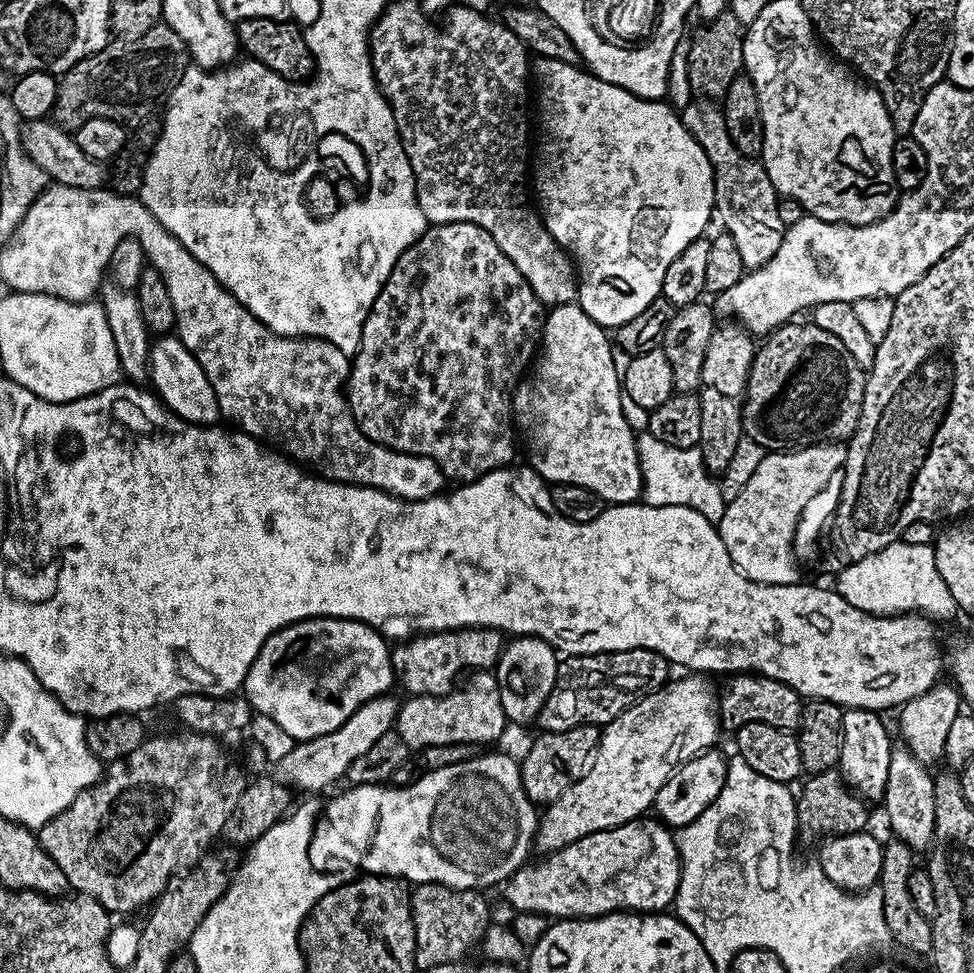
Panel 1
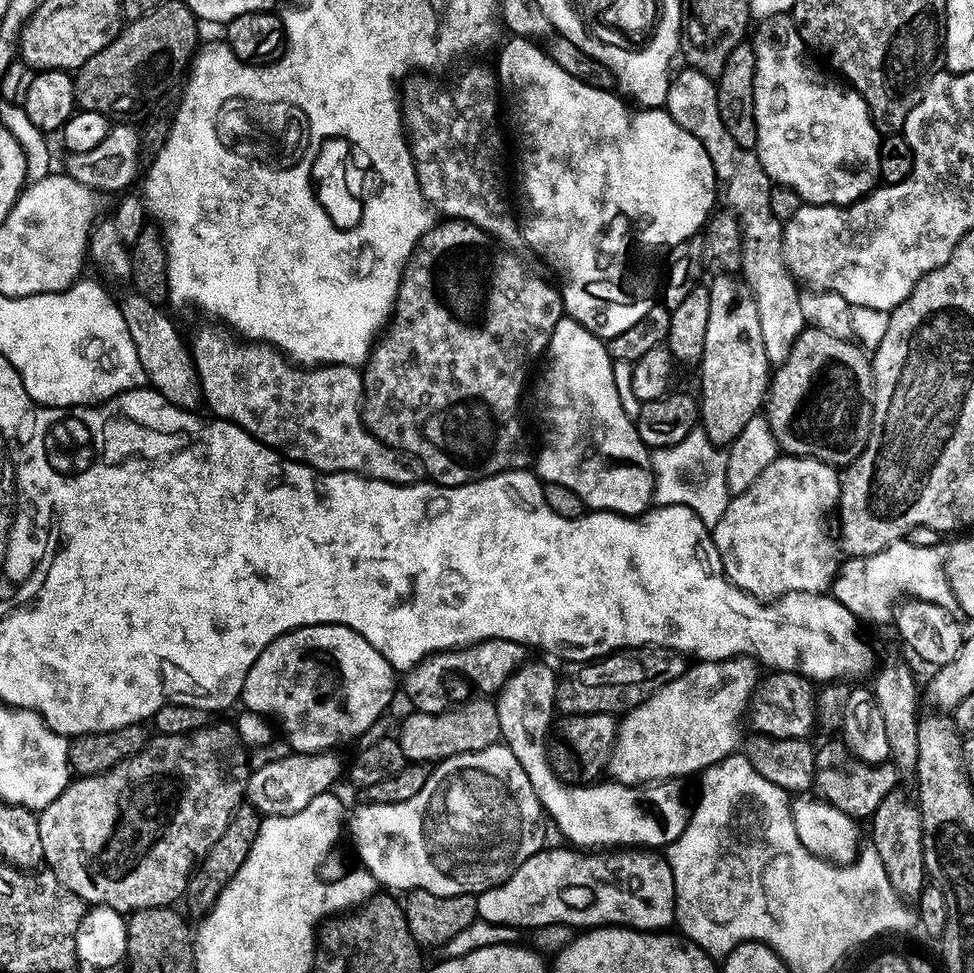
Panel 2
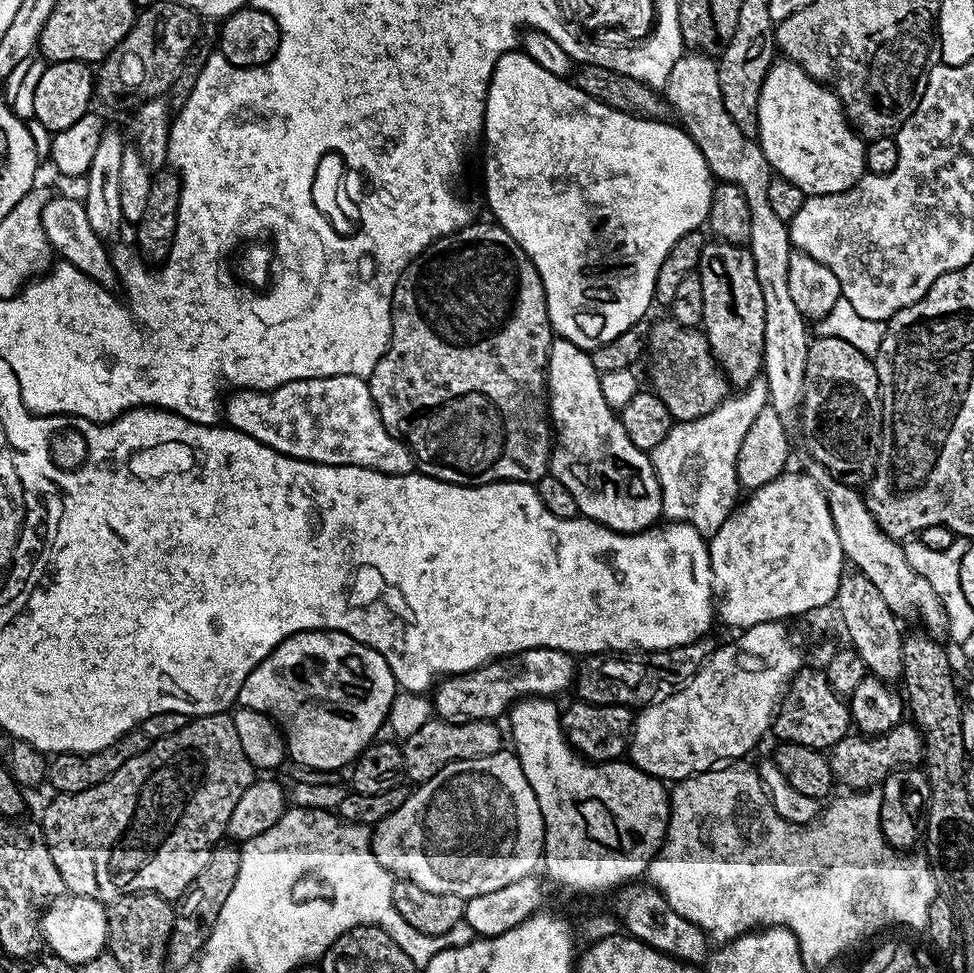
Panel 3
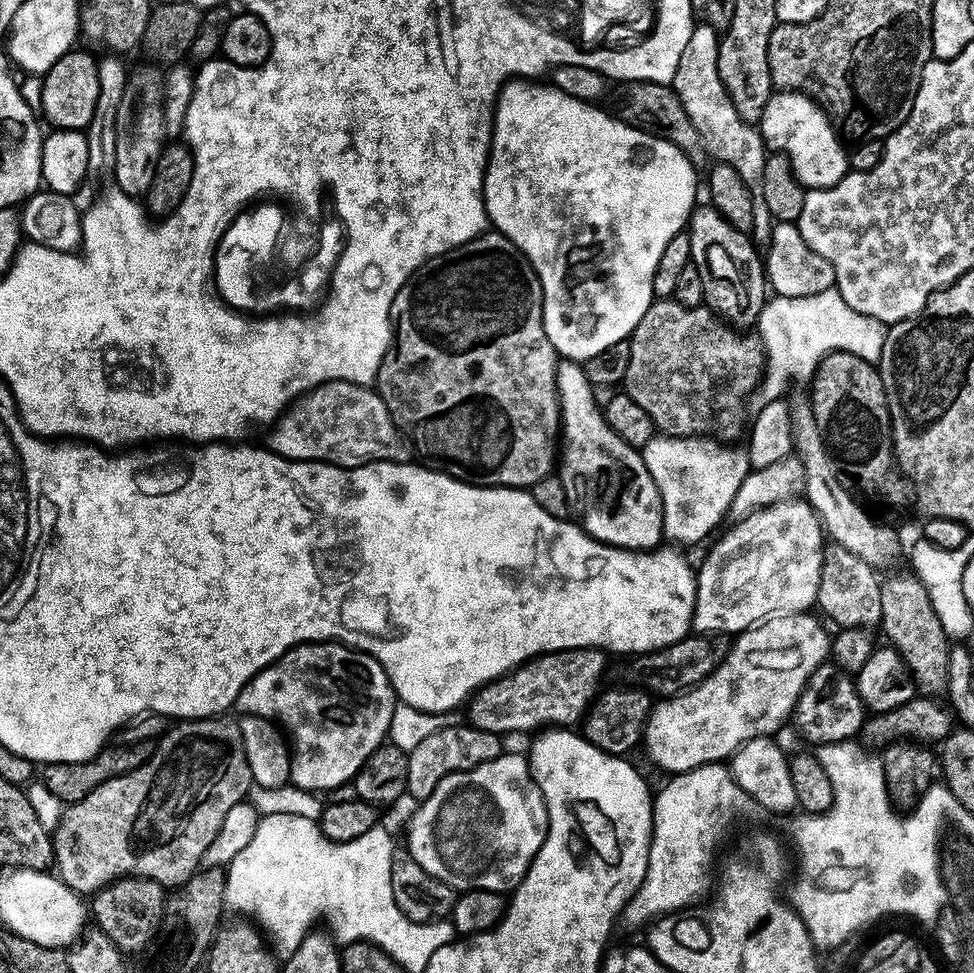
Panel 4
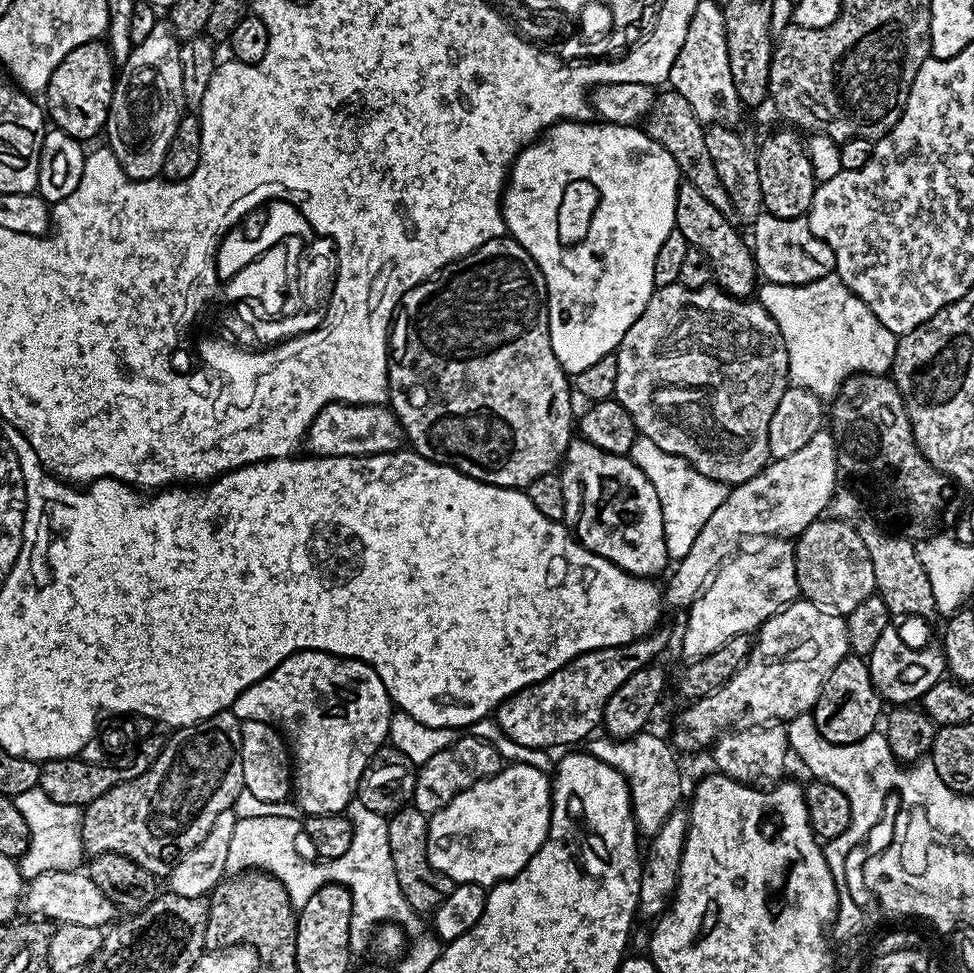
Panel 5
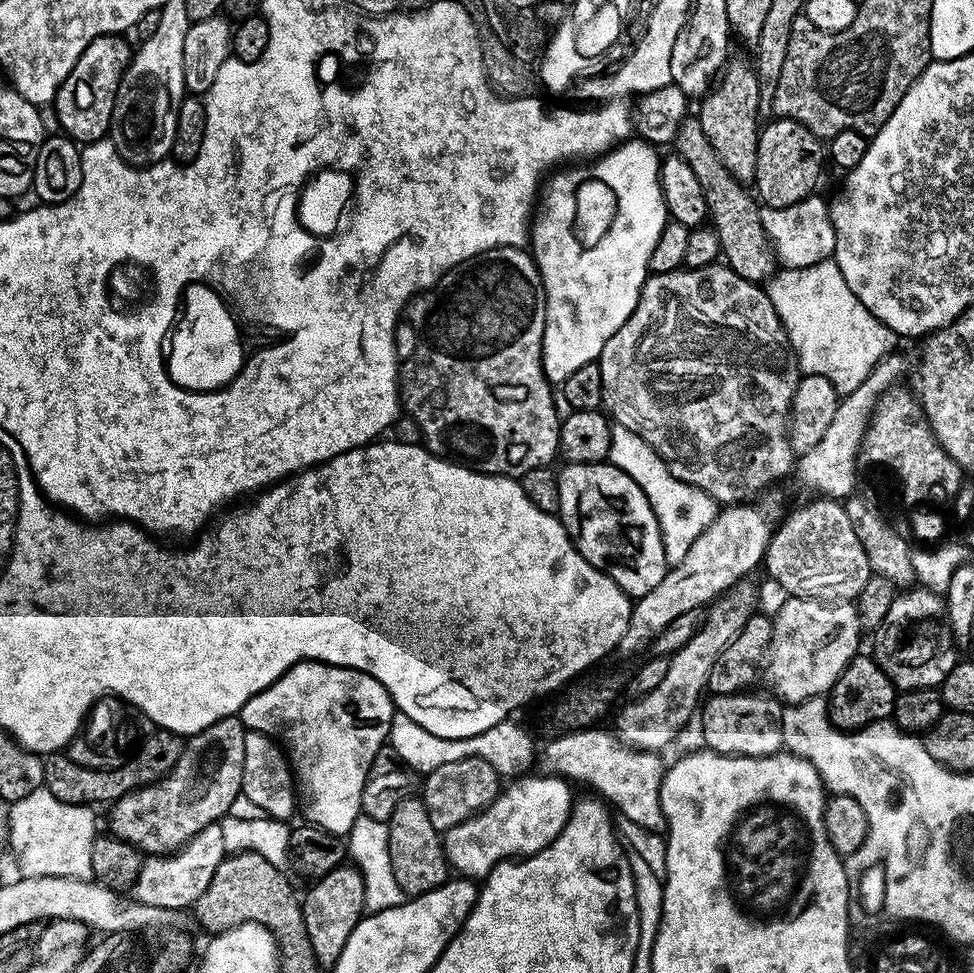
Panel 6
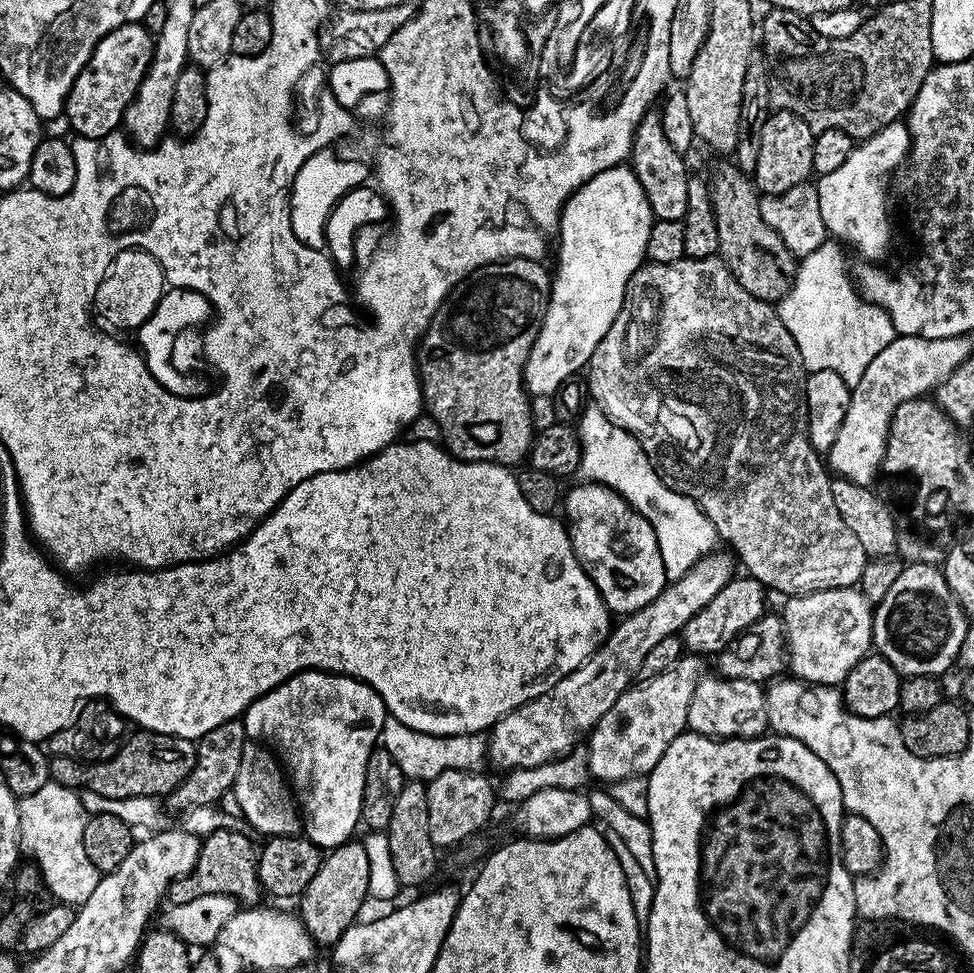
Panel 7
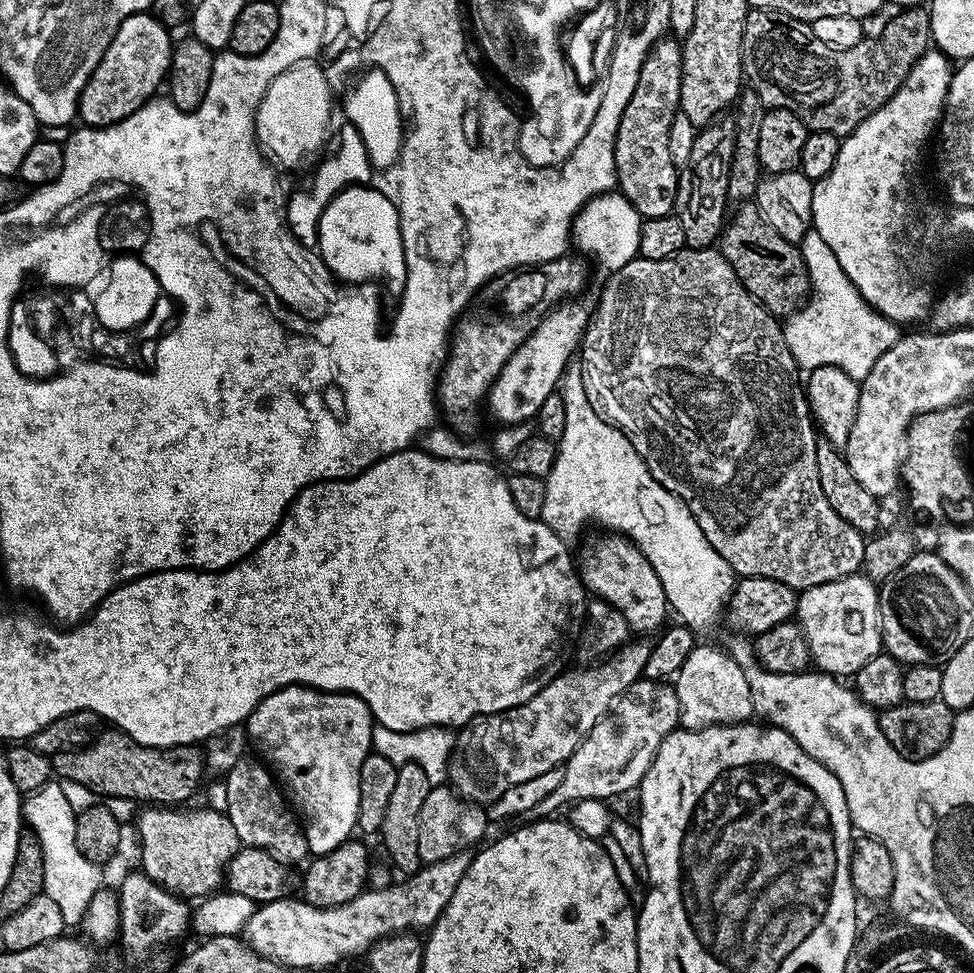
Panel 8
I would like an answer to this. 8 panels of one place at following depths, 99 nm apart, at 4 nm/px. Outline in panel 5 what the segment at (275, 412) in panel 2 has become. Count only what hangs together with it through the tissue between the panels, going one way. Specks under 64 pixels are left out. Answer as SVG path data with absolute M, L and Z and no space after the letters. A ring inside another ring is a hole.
M327 404L312 419L306 437L306 448L317 457L373 456L399 452L405 440L406 433L391 407L379 404Z

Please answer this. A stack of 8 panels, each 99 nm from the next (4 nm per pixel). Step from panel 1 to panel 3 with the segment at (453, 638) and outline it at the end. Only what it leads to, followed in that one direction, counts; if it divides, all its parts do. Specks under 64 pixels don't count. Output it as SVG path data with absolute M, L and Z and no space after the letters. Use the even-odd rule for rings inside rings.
M531 648L516 652L513 656L501 656L472 672L461 672L459 676L445 675L435 685L430 701L435 715L446 722L496 722L518 700L530 696L556 698L559 697L559 692L564 692L567 688L569 691L578 671L577 661L572 660L575 660L573 653L557 648Z

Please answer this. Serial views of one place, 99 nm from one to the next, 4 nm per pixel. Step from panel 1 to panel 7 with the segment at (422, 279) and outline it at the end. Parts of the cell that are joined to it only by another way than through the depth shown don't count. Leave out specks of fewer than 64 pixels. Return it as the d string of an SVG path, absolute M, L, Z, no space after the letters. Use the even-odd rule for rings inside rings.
M539 259L535 260L501 260L499 264L487 264L485 268L475 268L474 271L469 274L465 280L461 280L455 288L452 289L447 300L441 304L440 309L432 315L432 321L428 324L428 329L420 337L420 343L416 349L416 367L420 374L420 387L422 389L422 404L428 412L432 415L432 420L434 423L440 427L439 439L442 441L443 447L447 449L451 455L455 456L457 460L470 460L474 464L502 464L505 466L516 466L512 464L523 465L528 458L528 451L532 448L532 441L534 439L534 427L532 428L532 404L533 401L530 399L529 393L526 391L524 386L524 367L526 366L526 358L530 358L530 350L534 346L534 342L538 338L538 330L542 326L544 321L544 315L548 313L548 297L550 295L550 272L540 265L541 261Z

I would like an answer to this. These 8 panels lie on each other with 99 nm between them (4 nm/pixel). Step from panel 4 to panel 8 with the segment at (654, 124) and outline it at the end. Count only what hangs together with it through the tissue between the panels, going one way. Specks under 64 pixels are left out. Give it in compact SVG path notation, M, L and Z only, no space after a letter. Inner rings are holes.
M744 202L731 213L718 241L718 250L730 262L740 285L764 309L777 318L787 318L804 307L809 295L808 267L797 245L786 242L774 226L765 222L755 203Z

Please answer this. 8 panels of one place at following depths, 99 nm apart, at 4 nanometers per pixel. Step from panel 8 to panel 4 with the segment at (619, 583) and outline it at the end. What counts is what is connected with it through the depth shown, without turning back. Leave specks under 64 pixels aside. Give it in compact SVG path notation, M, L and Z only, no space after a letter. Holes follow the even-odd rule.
M561 359L557 363L556 388L560 392L562 452L564 448L564 469L559 469L558 475L566 486L569 509L580 527L611 548L646 552L657 547L664 535L664 507L658 486L654 478L650 478L650 470L646 470L643 455L610 427L603 411L596 405L593 384L577 361Z

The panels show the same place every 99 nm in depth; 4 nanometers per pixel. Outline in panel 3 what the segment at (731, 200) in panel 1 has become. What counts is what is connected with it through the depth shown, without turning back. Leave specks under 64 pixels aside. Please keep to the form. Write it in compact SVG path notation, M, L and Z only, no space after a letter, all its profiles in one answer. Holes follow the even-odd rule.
M685 51L674 62L670 78L662 89L669 109L680 115L679 123L688 137L702 150L708 168L717 181L733 184L746 194L746 206L750 206L750 242L747 249L754 258L754 270L758 286L762 286L762 302L766 302L766 338L764 339L764 367L762 380L768 383L767 407L778 410L785 422L793 419L804 396L804 371L810 343L809 321L790 299L790 286L786 283L786 270L794 251L788 236L788 224L774 214L770 206L770 182L774 178L771 166L766 162L759 143L753 137L742 134L734 126L734 118L726 114L722 102L722 86L718 86L717 61L703 52Z

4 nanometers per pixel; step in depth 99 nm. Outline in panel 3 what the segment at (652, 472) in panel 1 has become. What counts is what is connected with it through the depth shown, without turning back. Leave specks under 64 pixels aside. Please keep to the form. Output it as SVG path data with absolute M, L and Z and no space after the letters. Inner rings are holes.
M725 398L714 411L702 418L673 423L670 434L666 434L666 438L662 438L662 442L658 442L658 446L650 453L660 483L663 515L668 516L669 521L694 526L694 530L698 530L705 538L711 538L718 526L726 522L726 518L738 503L736 492L741 491L736 477L736 463L738 449L742 447L742 438L746 438L746 430L750 430L750 419L736 420L735 408L736 404L732 398Z

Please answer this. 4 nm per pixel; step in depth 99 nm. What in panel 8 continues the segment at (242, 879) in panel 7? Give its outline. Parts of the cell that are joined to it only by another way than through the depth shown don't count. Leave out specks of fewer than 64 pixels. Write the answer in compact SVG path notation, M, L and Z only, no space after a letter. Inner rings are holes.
M148 806L143 811L134 820L136 832L140 835L139 867L151 880L178 896L203 898L213 895L225 883L228 864L242 847L234 822L230 822L223 811L211 812L208 808L196 808L191 812L188 806Z

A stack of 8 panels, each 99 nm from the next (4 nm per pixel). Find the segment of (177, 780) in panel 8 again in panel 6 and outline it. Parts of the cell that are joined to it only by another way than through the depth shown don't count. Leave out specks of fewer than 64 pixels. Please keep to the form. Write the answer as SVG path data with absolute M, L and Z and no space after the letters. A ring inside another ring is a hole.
M163 730L153 731L153 736L144 740L144 745L136 752L136 757L125 759L119 768L91 768L90 766L78 766L63 751L54 752L44 756L44 787L58 798L58 802L67 804L96 804L111 805L130 794L135 788L144 788L147 784L162 779L178 762L178 758L184 749L184 740L176 732Z

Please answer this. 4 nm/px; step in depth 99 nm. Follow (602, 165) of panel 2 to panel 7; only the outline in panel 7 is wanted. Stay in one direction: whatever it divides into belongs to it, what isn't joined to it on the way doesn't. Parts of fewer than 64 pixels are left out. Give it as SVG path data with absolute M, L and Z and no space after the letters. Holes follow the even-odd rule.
M628 166L602 170L602 174L590 178L590 182L581 186L564 204L564 209L560 211L560 249L556 252L556 272L554 268L550 280L548 313L544 315L538 338L524 367L524 386L533 397L559 393L561 386L573 379L579 368L581 371L587 365L598 342L606 338L606 330L610 330L622 310L632 275L645 263L646 242L650 238L653 223L650 202L644 193L642 182Z

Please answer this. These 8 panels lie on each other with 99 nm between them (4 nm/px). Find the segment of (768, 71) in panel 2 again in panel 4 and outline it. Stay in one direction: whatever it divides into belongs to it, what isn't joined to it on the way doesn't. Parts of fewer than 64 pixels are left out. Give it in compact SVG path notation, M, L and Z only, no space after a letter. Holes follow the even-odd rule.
M773 91L770 102L766 102L766 110L762 110L758 127L760 137L772 152L780 152L790 158L790 166L805 189L829 188L848 175L850 156L840 145L841 137L829 113L812 99L807 92Z

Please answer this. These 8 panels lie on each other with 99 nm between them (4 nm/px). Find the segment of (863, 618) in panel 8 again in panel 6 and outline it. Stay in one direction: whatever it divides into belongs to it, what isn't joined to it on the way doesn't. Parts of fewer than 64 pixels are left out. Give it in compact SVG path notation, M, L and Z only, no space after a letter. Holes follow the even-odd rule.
M797 596L785 601L774 612L766 676L768 672L771 695L791 706L831 692L834 682L838 682L848 663L861 651L862 625L852 602L803 600Z

